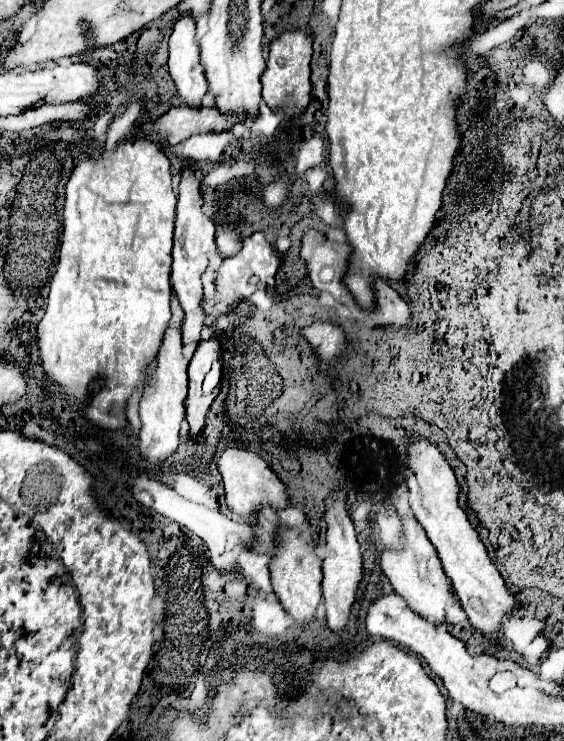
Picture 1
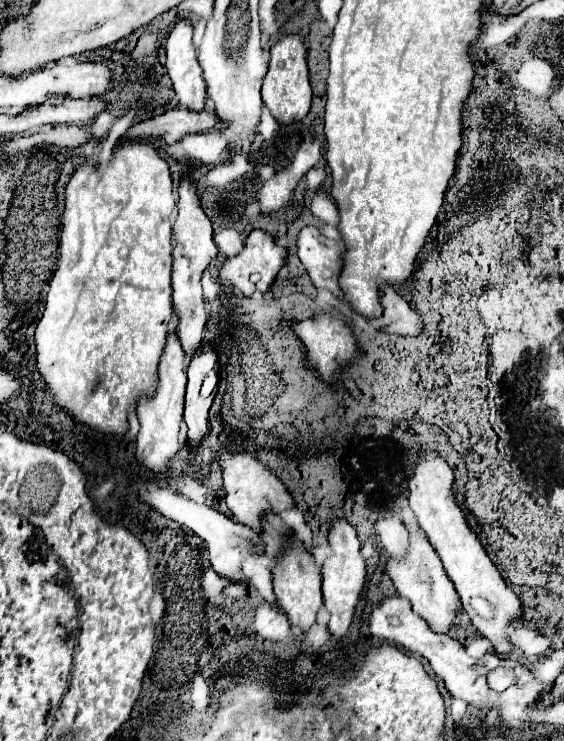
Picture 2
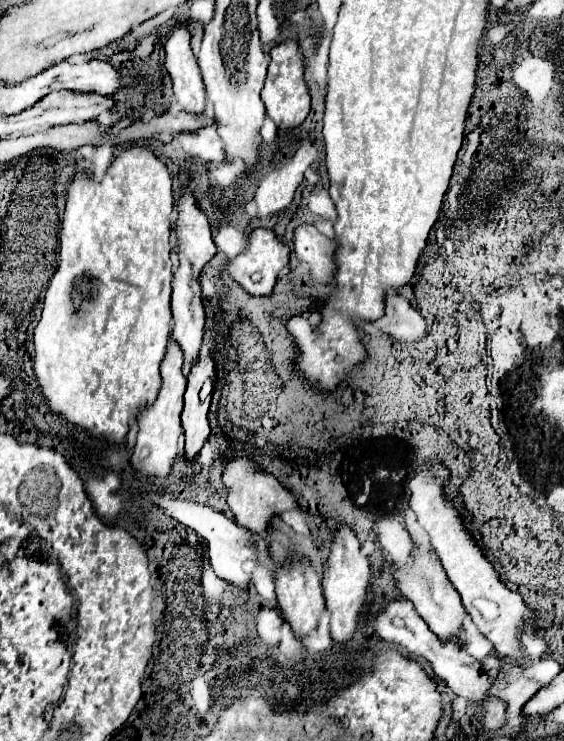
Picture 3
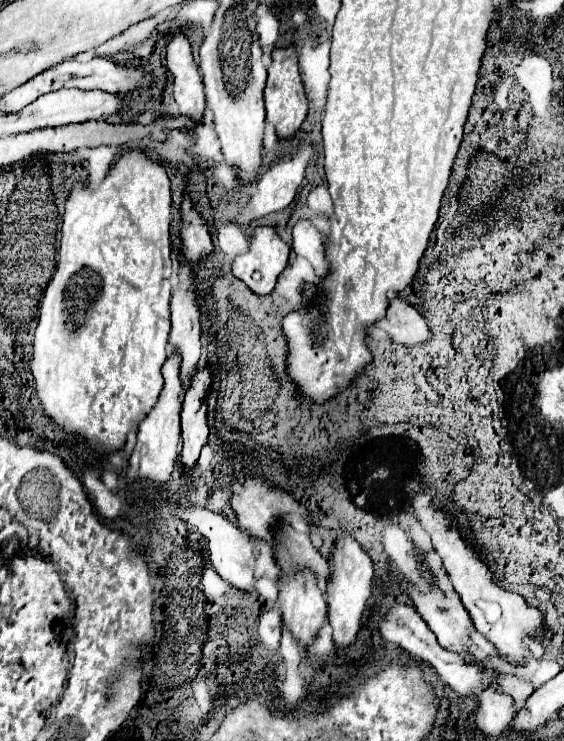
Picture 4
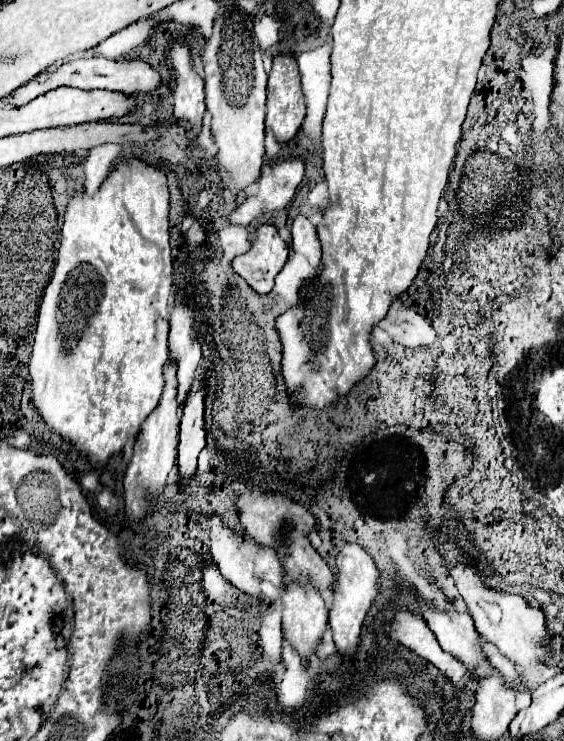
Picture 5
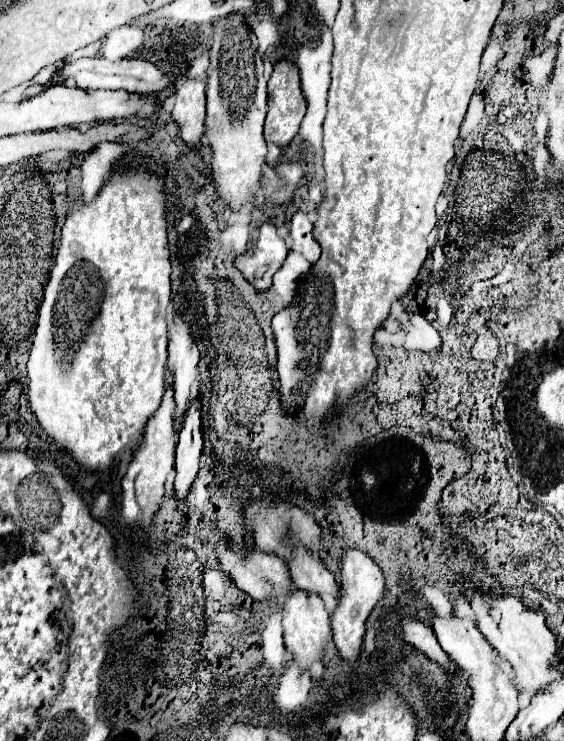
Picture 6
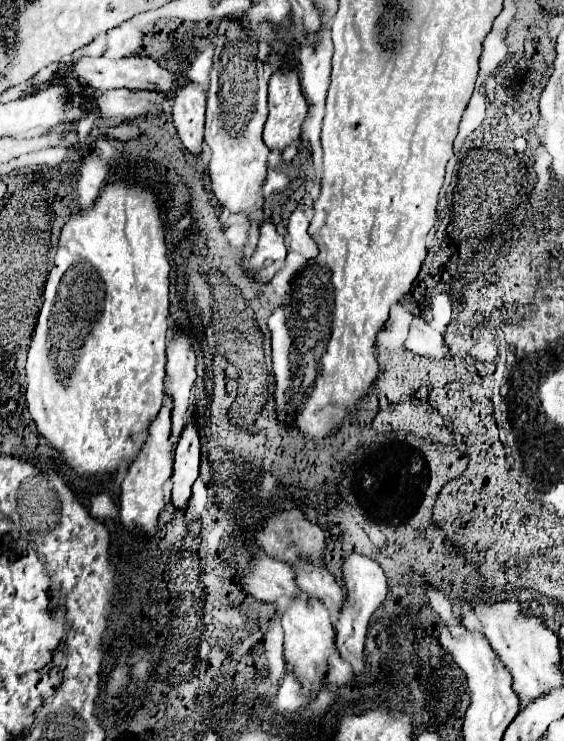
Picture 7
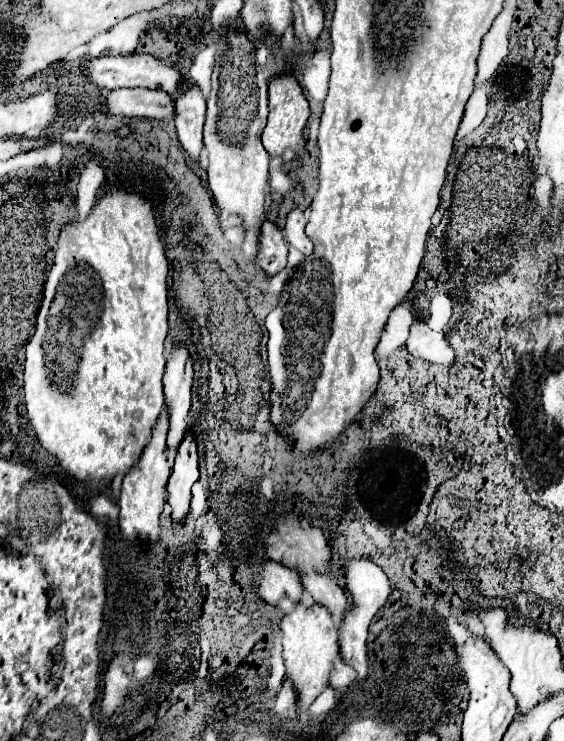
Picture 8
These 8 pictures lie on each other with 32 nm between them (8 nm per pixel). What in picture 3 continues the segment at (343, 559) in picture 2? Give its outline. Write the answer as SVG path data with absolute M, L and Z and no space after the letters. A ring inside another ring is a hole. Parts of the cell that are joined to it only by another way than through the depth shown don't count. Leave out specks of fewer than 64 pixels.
M340 528L334 536L332 542L332 552L326 560L328 572L324 572L324 596L326 596L326 610L330 612L330 628L332 628L332 638L338 644L344 644L352 640L356 626L358 626L358 616L364 606L364 600L368 596L368 586L370 586L370 560L360 552L360 542L352 534L350 528Z

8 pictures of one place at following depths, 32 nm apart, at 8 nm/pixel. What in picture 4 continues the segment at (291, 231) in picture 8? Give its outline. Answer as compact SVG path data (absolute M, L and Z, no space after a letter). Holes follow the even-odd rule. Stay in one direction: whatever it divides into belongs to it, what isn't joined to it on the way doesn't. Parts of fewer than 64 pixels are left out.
M298 220L292 230L292 238L292 250L304 256L316 270L316 276L322 278L328 272L328 264L324 260L324 244L320 232L312 226L310 220Z

